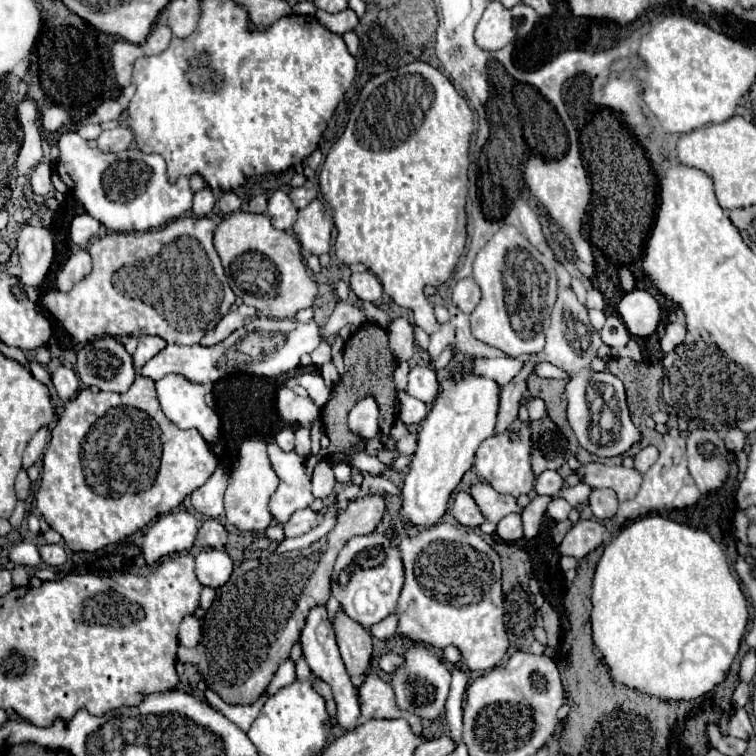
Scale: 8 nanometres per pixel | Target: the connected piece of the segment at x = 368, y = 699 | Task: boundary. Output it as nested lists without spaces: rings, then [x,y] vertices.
[[[368,673],[364,685],[358,689],[360,697],[360,711],[362,717],[368,719],[406,719],[416,735],[424,733],[424,723],[420,717],[414,717],[410,713],[402,713],[394,705],[394,691],[392,687],[382,681],[376,673]]]

